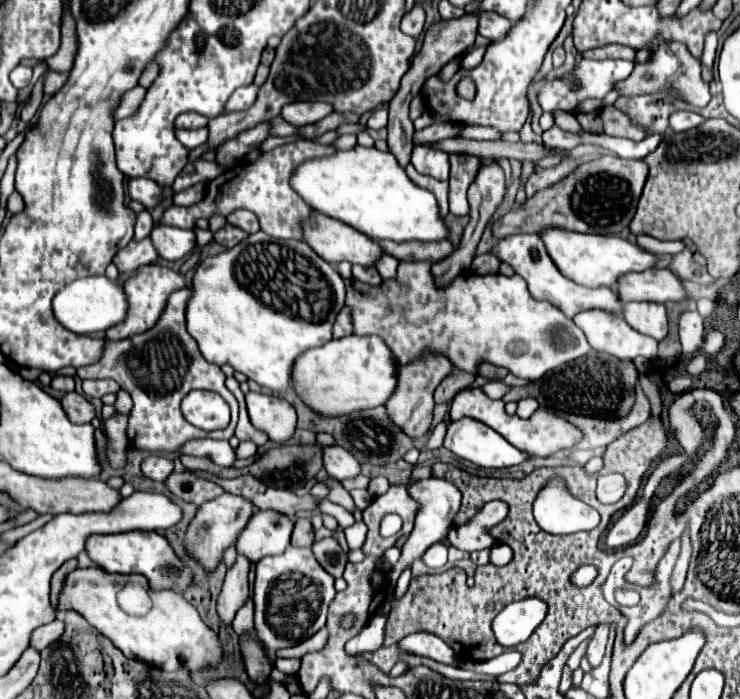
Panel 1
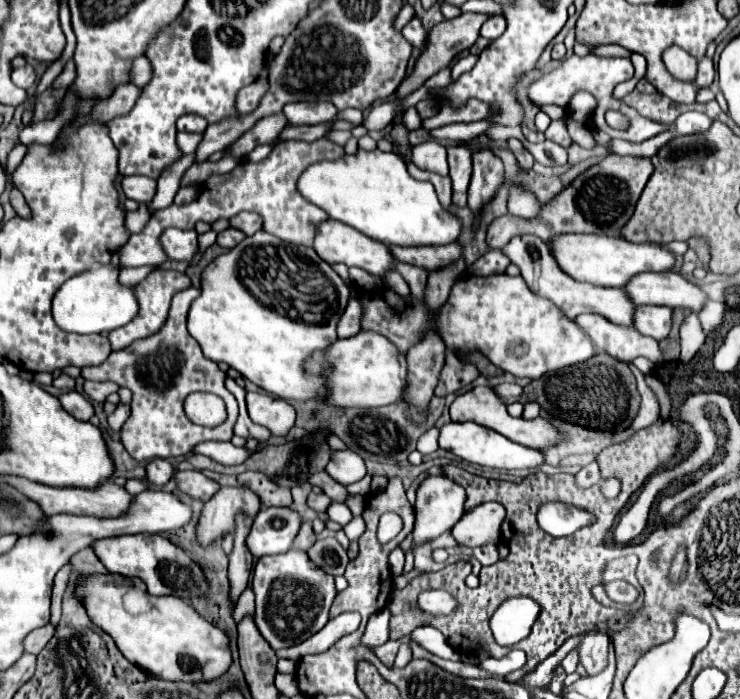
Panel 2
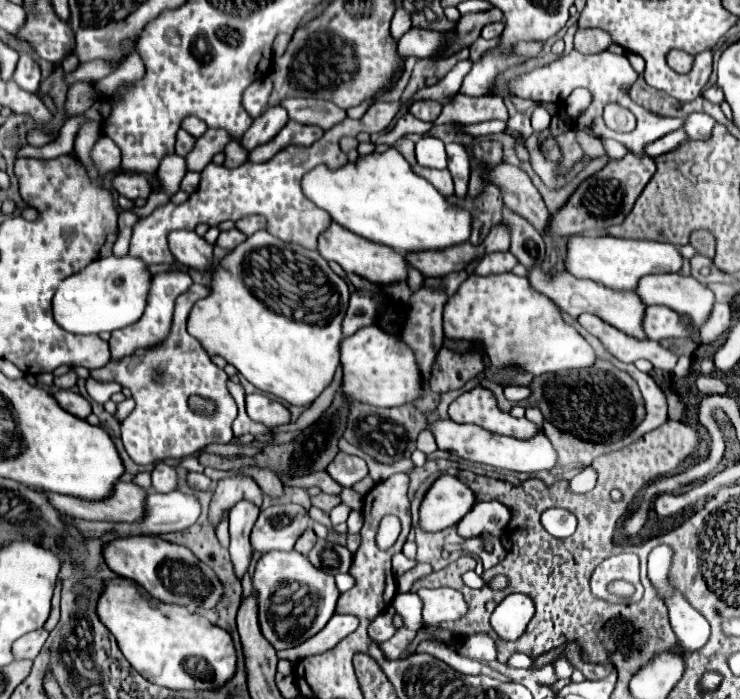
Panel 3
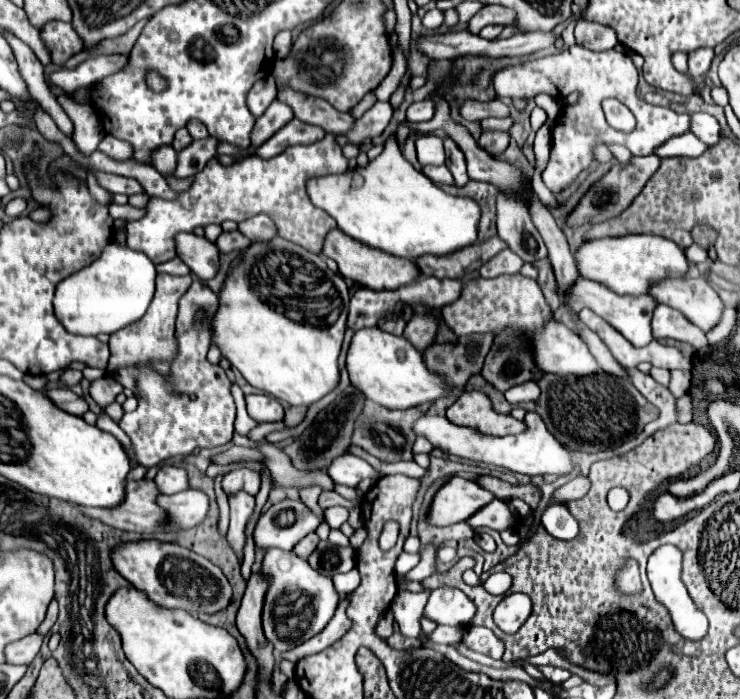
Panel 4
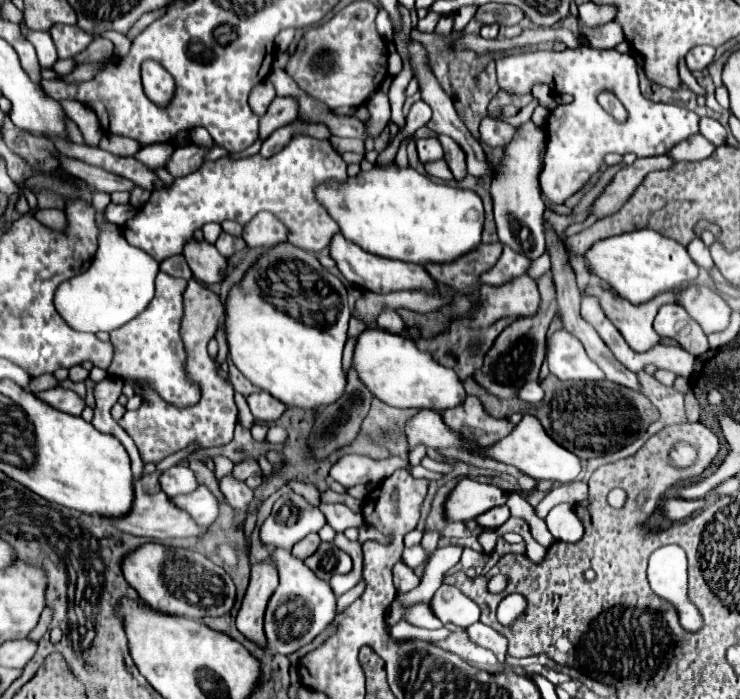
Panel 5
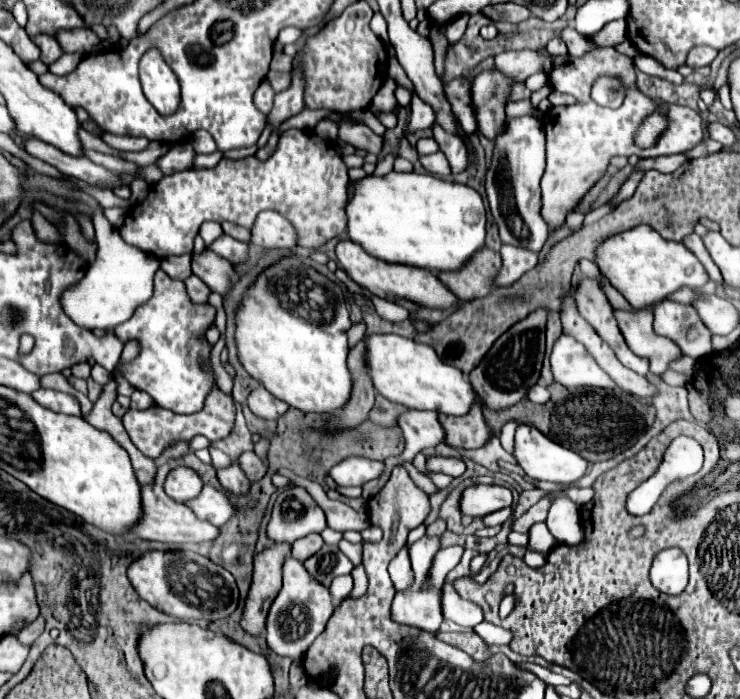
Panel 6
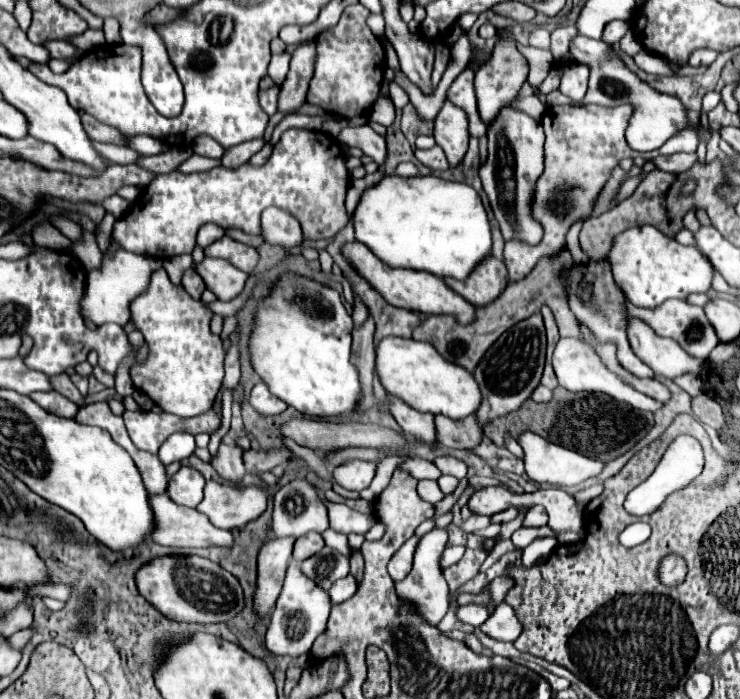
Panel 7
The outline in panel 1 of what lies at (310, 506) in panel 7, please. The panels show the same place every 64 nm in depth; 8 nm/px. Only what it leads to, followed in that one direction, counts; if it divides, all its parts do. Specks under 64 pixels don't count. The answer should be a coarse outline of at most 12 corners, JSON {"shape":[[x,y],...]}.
{"shape":[[258,510],[236,540],[252,564],[282,554],[292,518]]}

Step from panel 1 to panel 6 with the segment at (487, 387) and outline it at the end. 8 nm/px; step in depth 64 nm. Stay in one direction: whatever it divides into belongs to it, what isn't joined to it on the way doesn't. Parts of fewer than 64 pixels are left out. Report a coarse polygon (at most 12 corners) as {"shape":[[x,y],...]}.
{"shape":[[540,384],[526,392],[526,398],[534,404],[548,400],[548,390]]}

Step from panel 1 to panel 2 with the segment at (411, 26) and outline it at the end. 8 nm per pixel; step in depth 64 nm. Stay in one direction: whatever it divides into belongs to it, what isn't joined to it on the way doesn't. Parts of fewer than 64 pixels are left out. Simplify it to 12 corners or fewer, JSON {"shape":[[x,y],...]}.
{"shape":[[414,16],[402,34],[414,48],[424,48],[426,30]]}

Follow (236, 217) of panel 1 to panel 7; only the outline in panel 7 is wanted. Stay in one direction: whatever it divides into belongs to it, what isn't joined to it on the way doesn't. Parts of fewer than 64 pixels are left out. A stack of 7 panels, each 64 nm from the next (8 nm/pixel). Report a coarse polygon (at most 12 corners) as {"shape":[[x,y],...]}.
{"shape":[[280,208],[260,216],[266,244],[302,244],[300,224]]}

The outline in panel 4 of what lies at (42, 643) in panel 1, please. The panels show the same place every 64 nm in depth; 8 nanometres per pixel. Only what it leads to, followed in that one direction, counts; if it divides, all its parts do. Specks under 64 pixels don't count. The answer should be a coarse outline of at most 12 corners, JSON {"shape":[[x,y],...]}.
{"shape":[[34,632],[8,644],[6,662],[30,664],[44,636]]}

